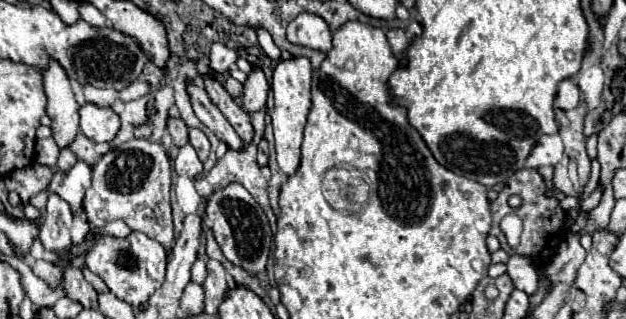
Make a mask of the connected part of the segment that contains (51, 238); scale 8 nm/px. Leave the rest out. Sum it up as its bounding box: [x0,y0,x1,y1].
[39,193,73,251]

